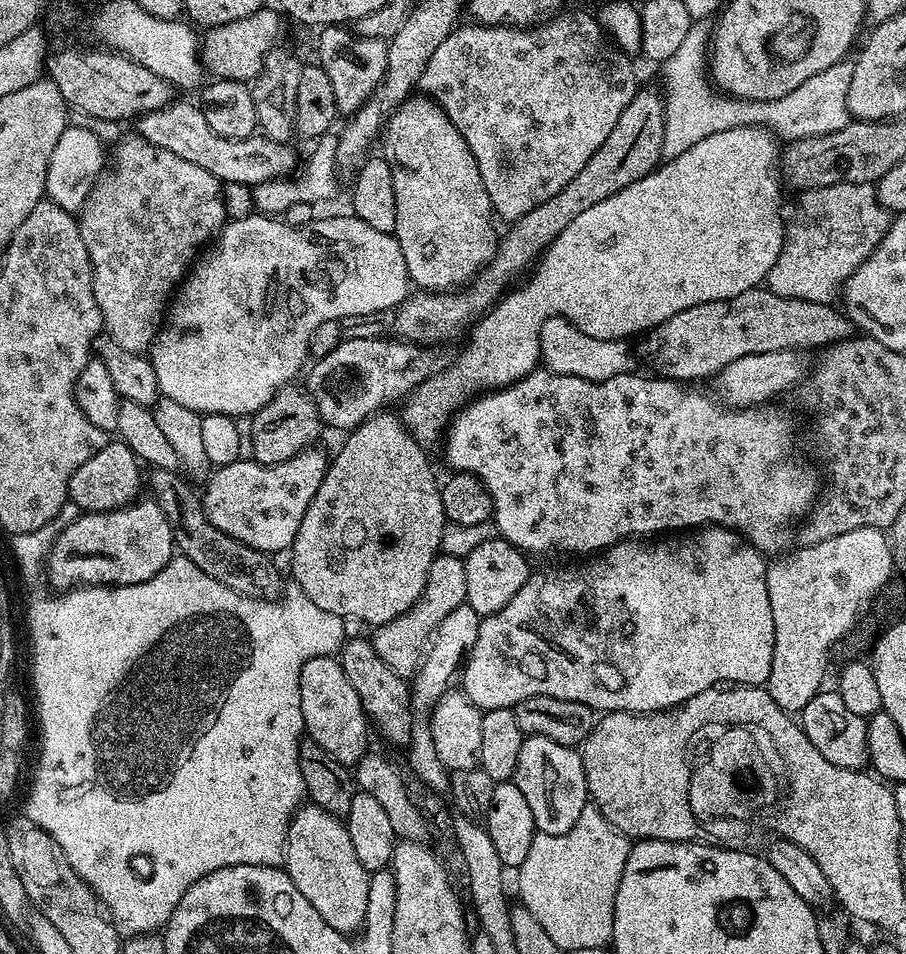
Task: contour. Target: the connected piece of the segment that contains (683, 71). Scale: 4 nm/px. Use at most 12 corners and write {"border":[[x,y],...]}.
{"border":[[710,28],[663,61],[664,156],[722,130],[785,141],[850,122],[851,59],[777,100],[738,100],[706,75]]}

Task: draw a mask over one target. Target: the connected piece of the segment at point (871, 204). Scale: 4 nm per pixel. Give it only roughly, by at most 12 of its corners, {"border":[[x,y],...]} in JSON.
{"border":[[871,184],[809,188],[766,286],[832,304],[888,232]]}

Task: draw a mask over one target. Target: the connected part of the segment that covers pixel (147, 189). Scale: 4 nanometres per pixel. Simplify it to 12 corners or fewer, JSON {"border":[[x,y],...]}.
{"border":[[138,134],[78,223],[107,331],[151,349],[226,223],[210,170]]}

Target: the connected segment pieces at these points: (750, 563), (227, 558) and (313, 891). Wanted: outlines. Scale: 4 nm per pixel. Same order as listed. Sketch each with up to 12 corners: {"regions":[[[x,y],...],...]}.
{"regions":[[[731,528],[533,571],[462,668],[662,712],[767,685],[768,564]],[[152,468],[151,499],[179,555],[238,594],[272,598],[280,572],[222,534],[179,471]],[[311,802],[282,867],[345,934],[365,927],[370,874],[348,825]]]}

